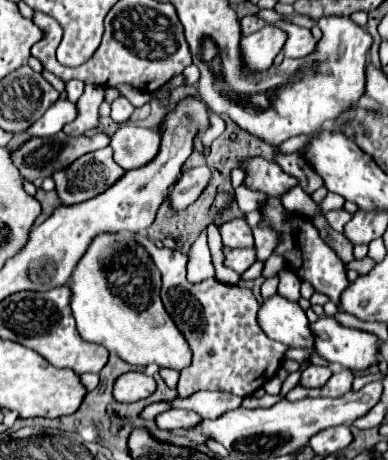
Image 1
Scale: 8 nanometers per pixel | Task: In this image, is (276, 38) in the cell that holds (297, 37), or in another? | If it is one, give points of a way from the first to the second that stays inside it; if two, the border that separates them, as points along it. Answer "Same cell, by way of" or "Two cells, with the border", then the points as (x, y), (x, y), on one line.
Two cells, with the border (276, 23), (277, 26), (280, 26), (280, 29), (283, 29), (288, 34), (288, 40), (286, 41), (286, 44), (284, 45), (282, 52)

